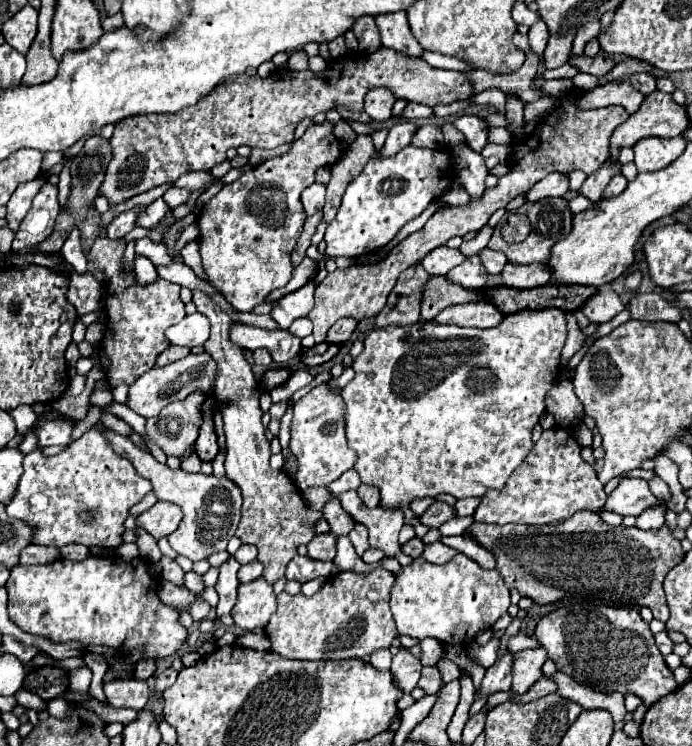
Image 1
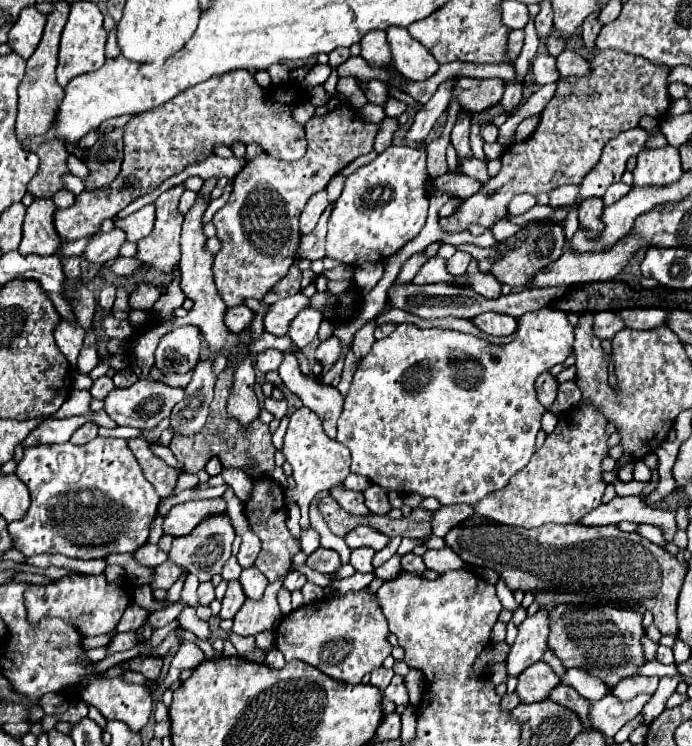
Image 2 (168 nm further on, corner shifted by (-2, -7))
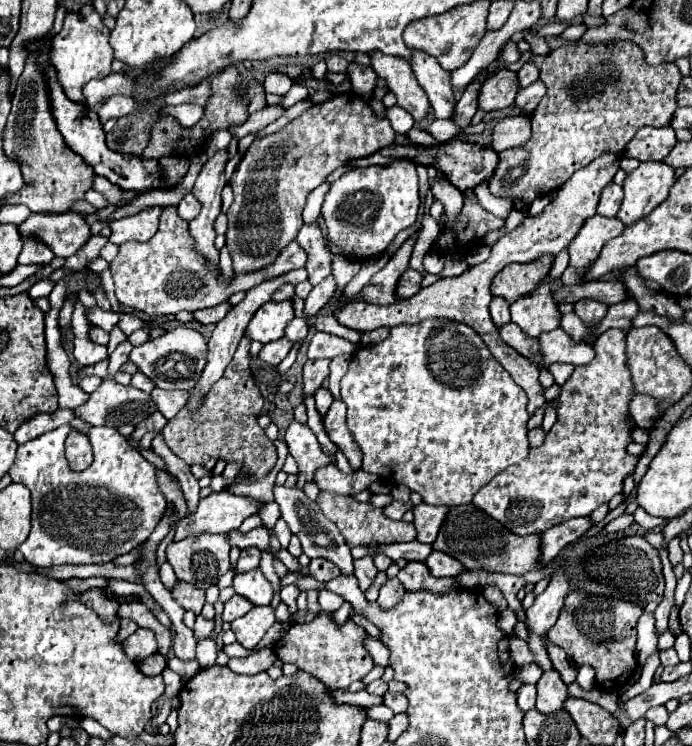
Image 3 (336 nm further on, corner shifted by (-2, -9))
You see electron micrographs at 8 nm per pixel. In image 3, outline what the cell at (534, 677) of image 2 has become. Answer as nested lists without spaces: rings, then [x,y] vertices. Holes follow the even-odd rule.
[[[556,669],[544,671],[540,681],[536,683],[536,689],[538,689],[536,709],[540,713],[554,713],[562,709],[562,703],[568,697],[566,683],[560,679],[560,673]]]

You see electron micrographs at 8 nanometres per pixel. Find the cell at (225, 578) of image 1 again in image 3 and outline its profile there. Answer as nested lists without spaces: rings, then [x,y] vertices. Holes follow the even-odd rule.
[[[234,595],[230,601],[224,603],[224,613],[222,613],[222,621],[234,621],[242,615],[246,615],[254,605],[248,603],[248,599],[240,599],[238,595]]]

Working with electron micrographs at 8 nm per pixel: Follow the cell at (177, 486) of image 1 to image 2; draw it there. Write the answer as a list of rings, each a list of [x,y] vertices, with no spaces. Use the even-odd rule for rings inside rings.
[[[212,517],[212,521],[204,521],[204,525],[198,525],[188,537],[176,537],[172,543],[172,549],[168,557],[188,573],[194,573],[200,583],[210,581],[212,575],[220,573],[224,563],[230,559],[230,547],[236,533],[232,529],[232,523],[226,517]]]

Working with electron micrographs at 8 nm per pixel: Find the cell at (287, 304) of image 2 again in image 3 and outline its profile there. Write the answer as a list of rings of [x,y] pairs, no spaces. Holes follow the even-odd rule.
[[[268,301],[260,307],[246,327],[246,335],[260,343],[272,343],[284,337],[284,327],[294,319],[294,301]]]

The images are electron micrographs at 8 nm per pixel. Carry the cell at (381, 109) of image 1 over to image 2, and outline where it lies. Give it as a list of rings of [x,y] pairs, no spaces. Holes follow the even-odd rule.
[[[368,81],[368,83],[360,85],[360,89],[364,91],[364,95],[368,97],[370,103],[384,105],[388,99],[388,87],[382,81]]]

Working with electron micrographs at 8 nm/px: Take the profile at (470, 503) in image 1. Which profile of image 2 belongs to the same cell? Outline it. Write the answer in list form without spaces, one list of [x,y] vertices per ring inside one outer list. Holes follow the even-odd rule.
[[[470,505],[440,507],[432,515],[432,535],[444,537],[444,533],[448,533],[448,529],[452,529],[452,525],[456,525],[456,521],[464,521],[464,517],[470,517],[472,513],[474,513],[474,509]]]

